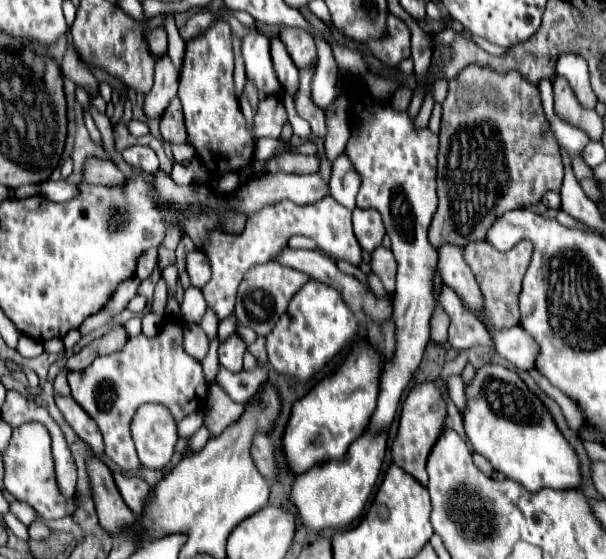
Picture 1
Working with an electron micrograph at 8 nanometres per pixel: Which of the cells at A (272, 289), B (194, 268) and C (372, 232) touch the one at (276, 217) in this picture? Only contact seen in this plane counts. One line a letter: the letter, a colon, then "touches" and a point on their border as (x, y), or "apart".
A: touches (243, 278)
B: touches (209, 265)
C: touches (354, 233)

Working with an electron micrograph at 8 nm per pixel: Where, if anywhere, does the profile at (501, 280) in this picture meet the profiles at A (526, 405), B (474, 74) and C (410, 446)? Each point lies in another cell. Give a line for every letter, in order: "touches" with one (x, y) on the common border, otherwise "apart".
A: apart
B: touches (472, 241)
C: apart

